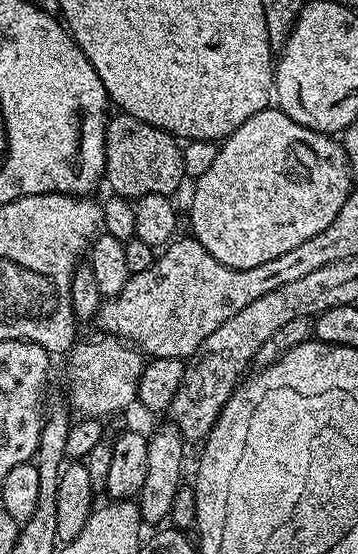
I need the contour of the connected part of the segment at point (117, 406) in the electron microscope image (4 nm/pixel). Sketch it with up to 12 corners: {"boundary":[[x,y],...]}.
{"boundary":[[119,337],[73,344],[69,401],[108,419],[137,404],[146,357]]}

